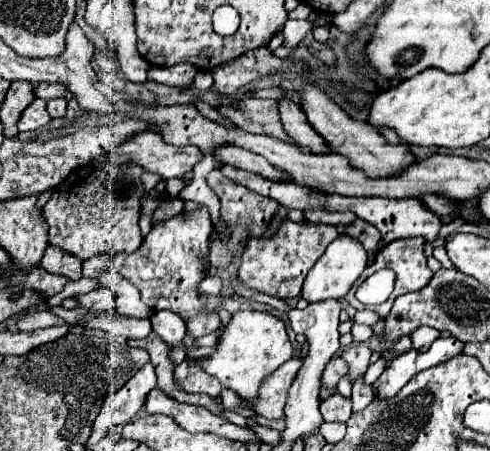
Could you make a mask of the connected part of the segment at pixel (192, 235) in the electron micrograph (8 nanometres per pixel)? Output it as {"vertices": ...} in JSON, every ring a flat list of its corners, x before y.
{"vertices":[[199,206,193,212,181,212,169,220,155,222,145,236,143,244,133,254,101,254,93,256,83,262,83,276,97,278,101,268,111,268,123,274,129,282,137,286,141,292,143,304,147,304,151,310,171,310,177,312,185,324,187,330,199,338,205,336,221,326,221,320,217,314,201,312,203,302,199,300,197,284,205,278,207,268,207,252,209,252,209,234,213,230,211,214,205,210,205,206]]}

